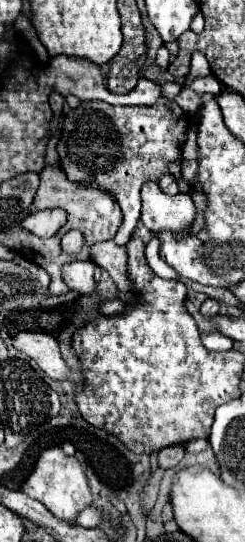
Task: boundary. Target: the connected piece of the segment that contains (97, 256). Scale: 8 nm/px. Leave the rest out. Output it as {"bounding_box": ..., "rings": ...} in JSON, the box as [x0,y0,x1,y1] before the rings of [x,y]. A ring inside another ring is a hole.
{"bounding_box":[91,241,133,293],"rings":[[[103,241],[91,245],[91,261],[103,267],[115,281],[121,293],[133,293],[133,285],[127,275],[127,251],[123,245],[115,245],[115,241]]]}

